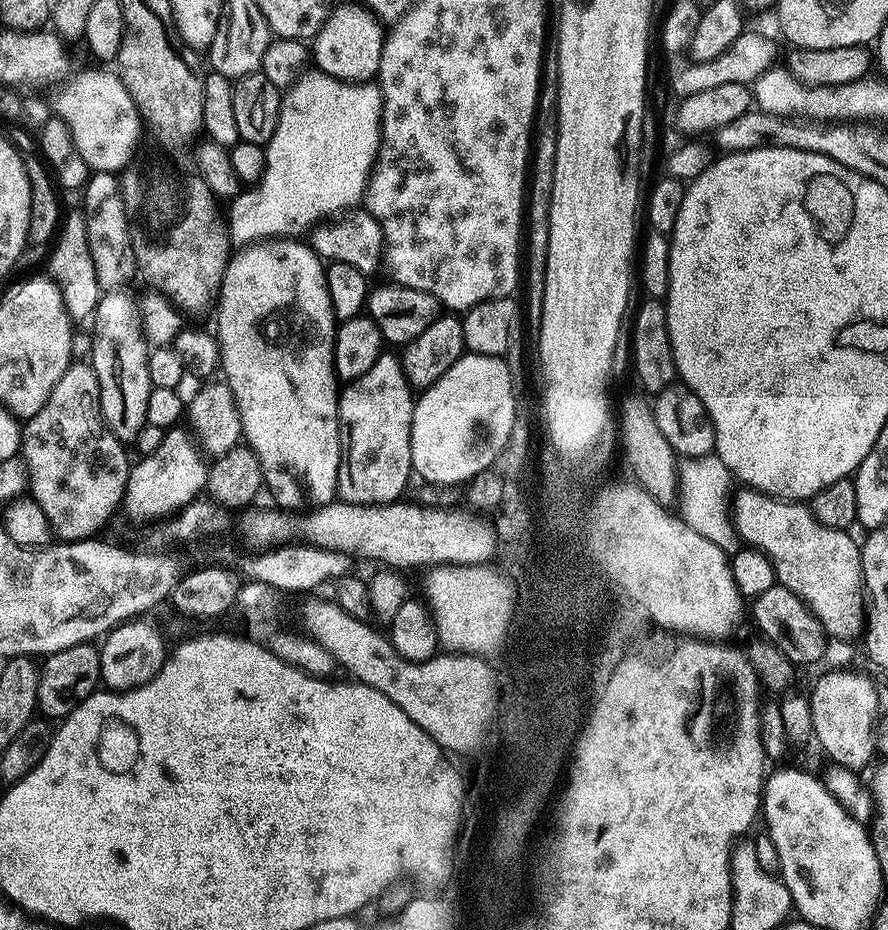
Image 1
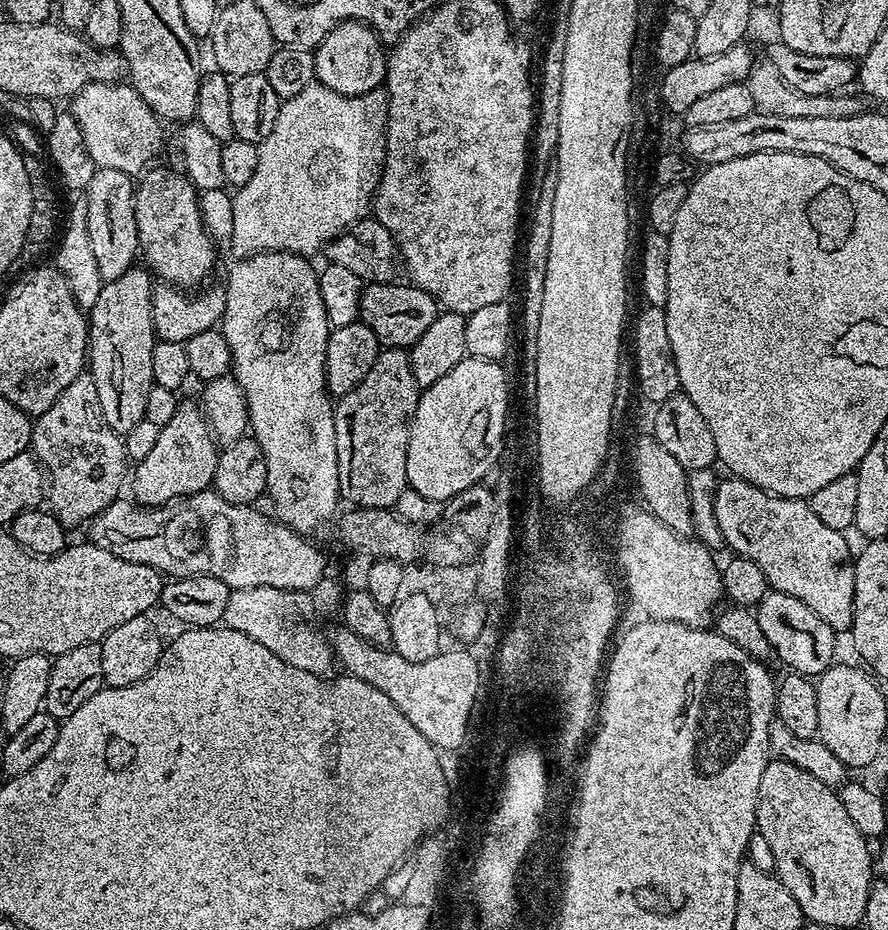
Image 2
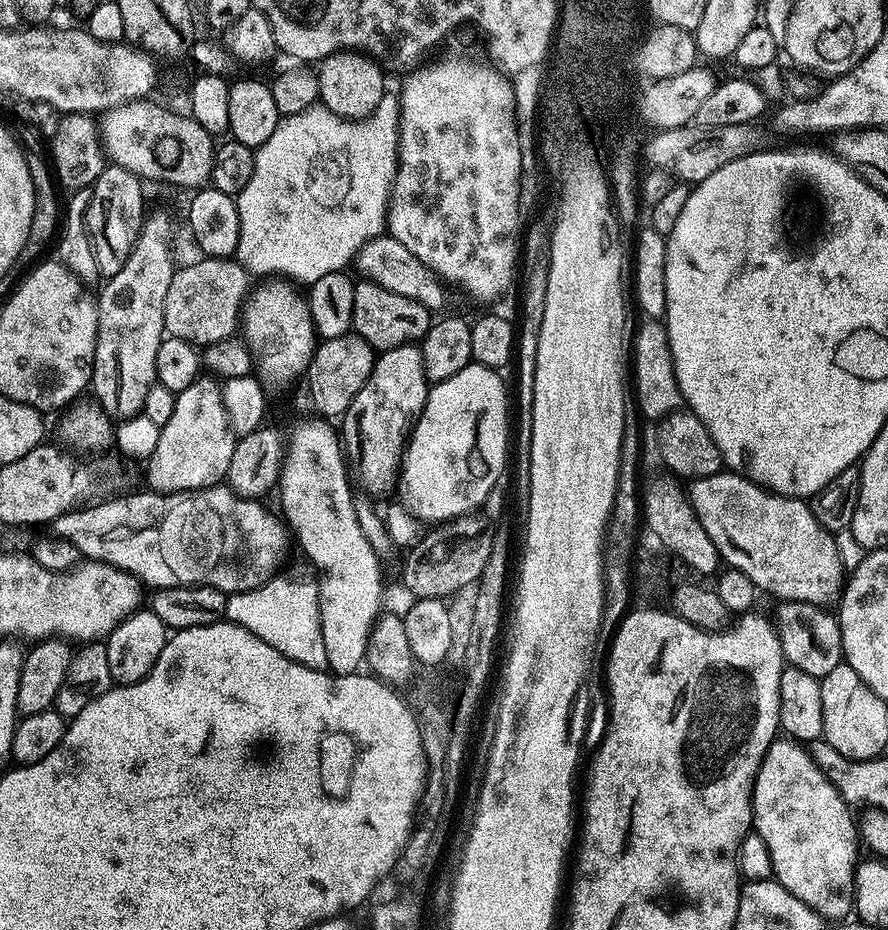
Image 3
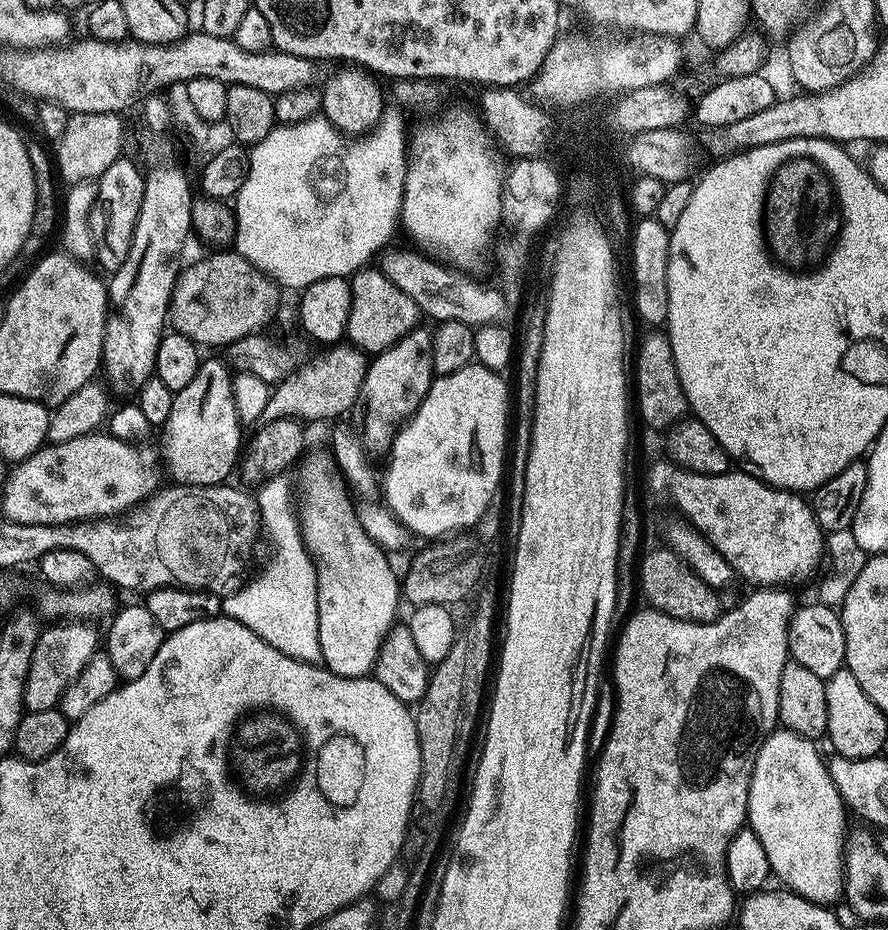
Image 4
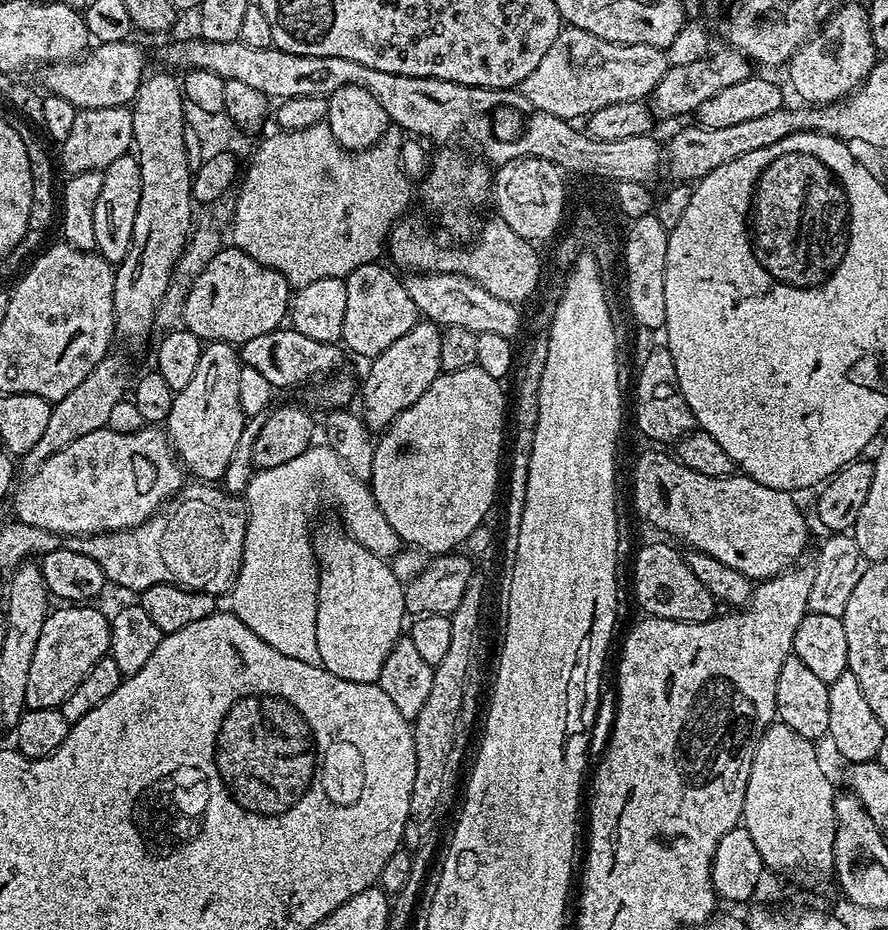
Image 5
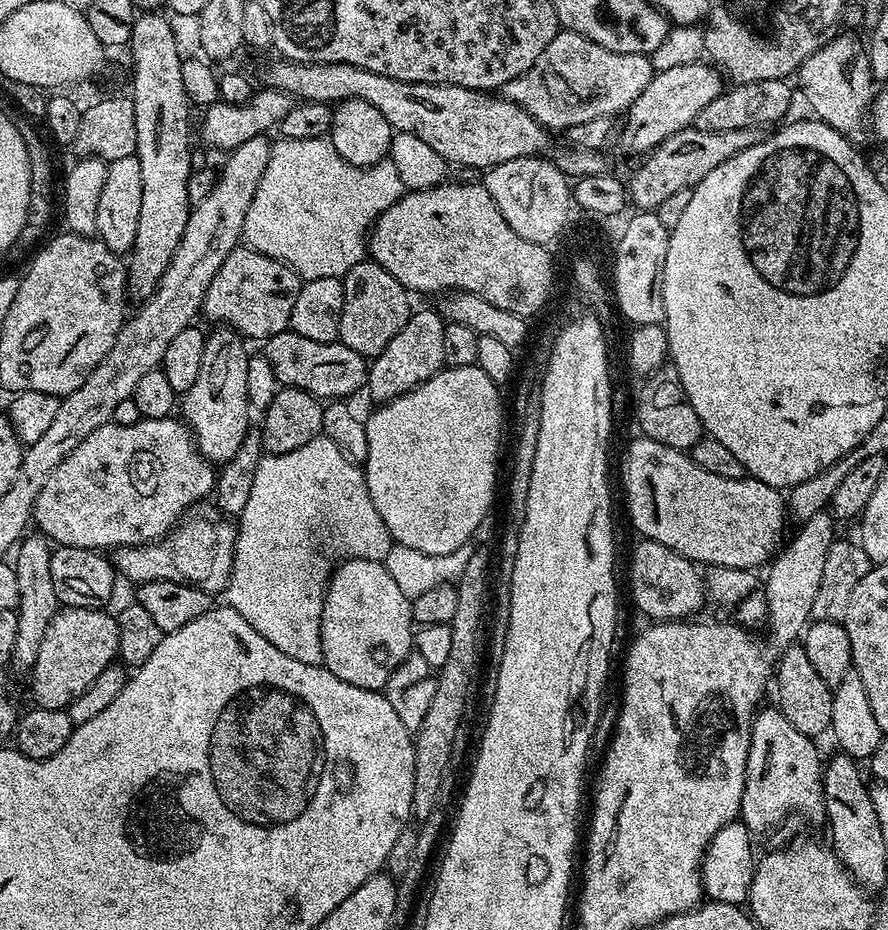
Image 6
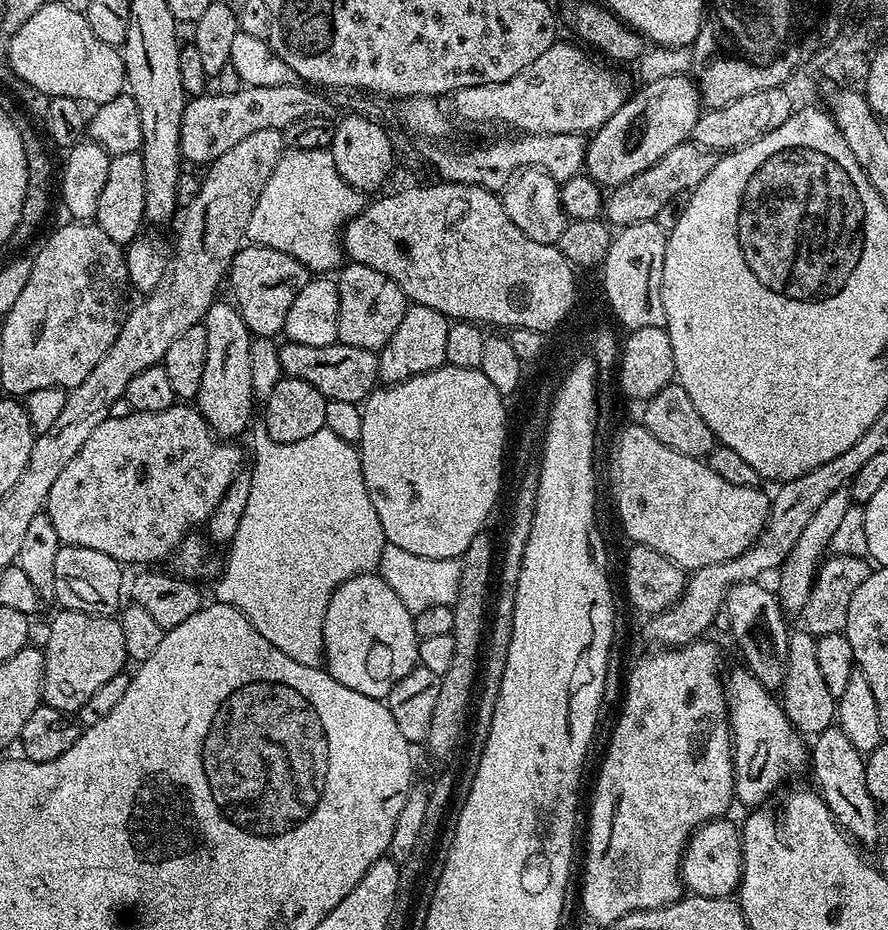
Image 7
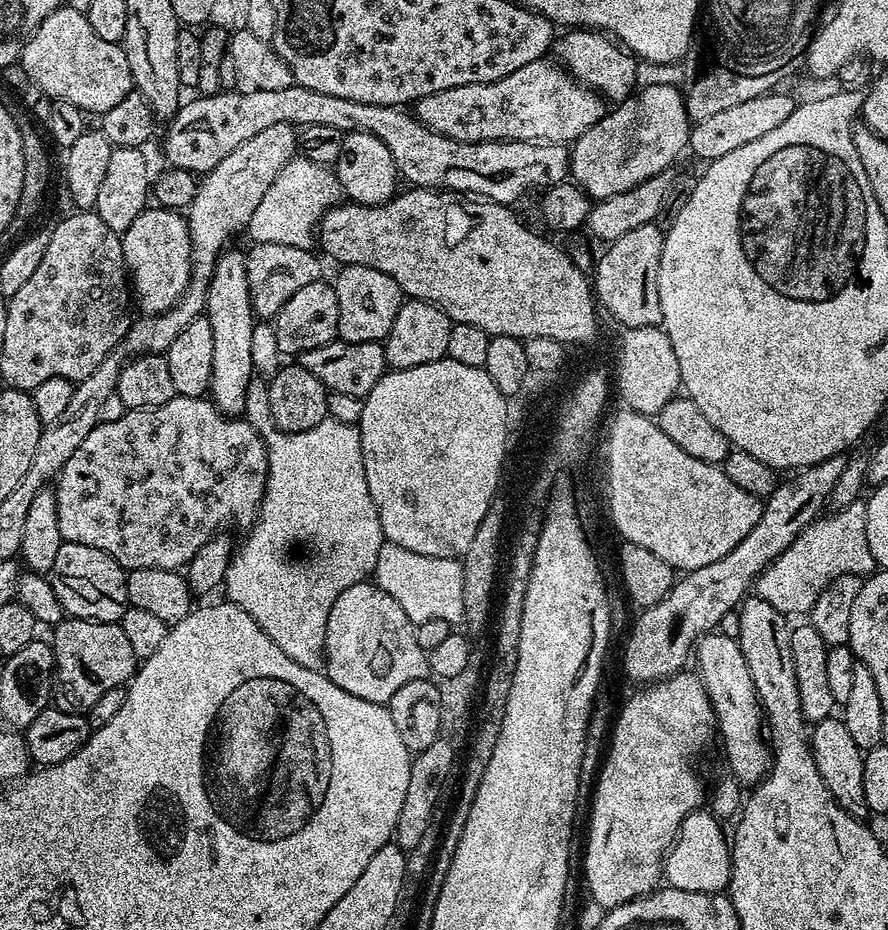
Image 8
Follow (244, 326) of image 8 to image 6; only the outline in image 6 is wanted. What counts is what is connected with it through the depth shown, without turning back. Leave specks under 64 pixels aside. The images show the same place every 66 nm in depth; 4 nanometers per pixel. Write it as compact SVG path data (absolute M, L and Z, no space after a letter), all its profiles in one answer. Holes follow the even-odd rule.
M216 326L211 330L213 332L209 331L204 341L198 379L182 396L182 419L192 431L196 449L213 465L221 466L237 453L250 429L250 405L246 394L246 366L250 352L244 349L245 337L232 328Z

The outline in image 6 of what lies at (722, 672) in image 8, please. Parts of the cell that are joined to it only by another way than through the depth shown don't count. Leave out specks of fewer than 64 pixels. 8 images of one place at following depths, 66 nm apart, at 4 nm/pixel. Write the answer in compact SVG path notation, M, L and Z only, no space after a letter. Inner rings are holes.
M775 706L761 707L752 722L752 737L750 738L750 754L746 766L746 786L742 790L739 819L753 834L764 832L768 824L776 824L783 816L788 816L792 808L804 816L820 816L824 811L824 773L822 759L816 749L817 741L813 737L802 734L786 722L786 718Z

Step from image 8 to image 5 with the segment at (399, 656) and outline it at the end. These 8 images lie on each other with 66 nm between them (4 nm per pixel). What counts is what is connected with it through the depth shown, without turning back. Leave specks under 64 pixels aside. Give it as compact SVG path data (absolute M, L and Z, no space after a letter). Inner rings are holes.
M324 524L314 532L316 567L320 570L316 595L320 664L343 680L375 684L383 663L406 628L404 584L385 557L362 546L336 524Z

